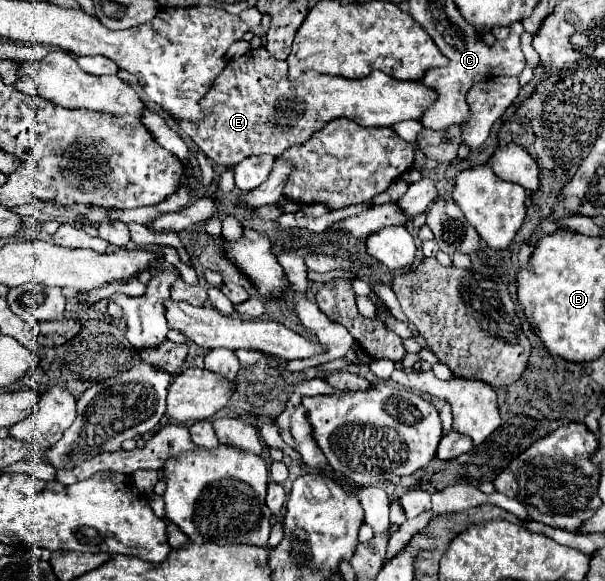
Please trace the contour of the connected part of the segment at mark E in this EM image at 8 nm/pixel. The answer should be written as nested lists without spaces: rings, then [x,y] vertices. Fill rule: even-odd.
[[[263,47],[247,51],[243,57],[233,59],[217,75],[205,97],[199,101],[203,109],[203,119],[199,121],[179,121],[183,133],[187,133],[197,147],[217,165],[237,165],[239,161],[253,155],[271,155],[277,157],[293,145],[309,141],[317,131],[321,131],[329,121],[345,117],[363,127],[391,127],[393,123],[405,119],[421,119],[425,109],[437,101],[437,93],[425,87],[421,81],[397,81],[381,71],[373,71],[363,79],[347,79],[339,75],[323,75],[317,71],[307,71],[295,81],[287,77],[287,63],[273,59]]]

